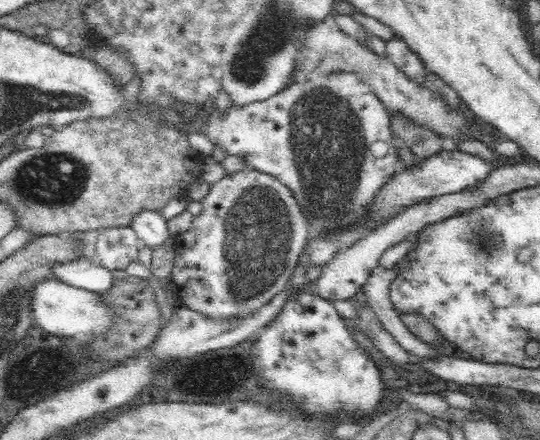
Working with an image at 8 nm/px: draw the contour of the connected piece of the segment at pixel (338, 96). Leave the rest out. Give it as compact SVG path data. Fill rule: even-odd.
M342 71L342 73L327 74L326 76L317 75L315 78L306 81L306 83L292 85L292 87L288 87L288 89L283 89L275 93L266 101L258 101L258 103L252 103L252 105L242 107L242 109L232 106L228 113L220 114L215 108L212 111L210 123L202 129L202 133L209 135L214 145L224 148L227 154L244 158L248 167L276 175L279 179L282 179L286 185L294 190L298 202L302 204L306 216L309 218L309 223L312 224L312 230L321 230L324 228L348 225L348 223L356 221L356 219L360 217L360 213L362 213L363 205L366 202L371 202L374 192L378 191L378 189L388 181L388 177L392 177L394 173L396 173L394 163L397 160L397 147L389 130L389 120L390 117L383 111L382 104L379 103L379 99L371 93L371 90L359 83L359 78L355 77L355 75L346 75L345 72Z

